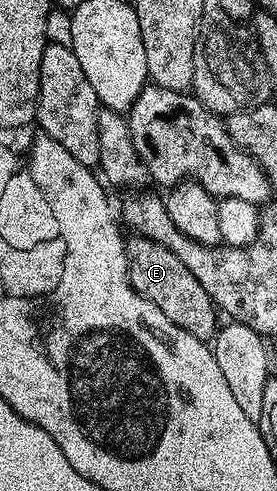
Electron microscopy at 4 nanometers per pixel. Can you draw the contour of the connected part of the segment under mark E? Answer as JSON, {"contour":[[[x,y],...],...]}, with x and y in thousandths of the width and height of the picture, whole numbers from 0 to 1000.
{"contour":[[[473,481],[455,487],[458,503],[458,572],[509,605],[534,607],[581,635],[596,635],[596,652],[639,660],[639,668],[668,668],[682,684],[711,684],[736,692],[773,690],[783,674],[776,640],[783,625],[776,613],[726,587],[711,562],[610,513],[581,497],[534,485]]]}

